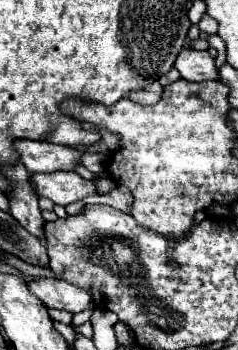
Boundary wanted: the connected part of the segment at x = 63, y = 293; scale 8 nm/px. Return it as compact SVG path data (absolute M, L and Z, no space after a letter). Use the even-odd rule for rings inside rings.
M36 279L28 283L30 291L48 307L64 309L68 313L80 313L92 309L92 297L86 289L80 289L62 279Z

